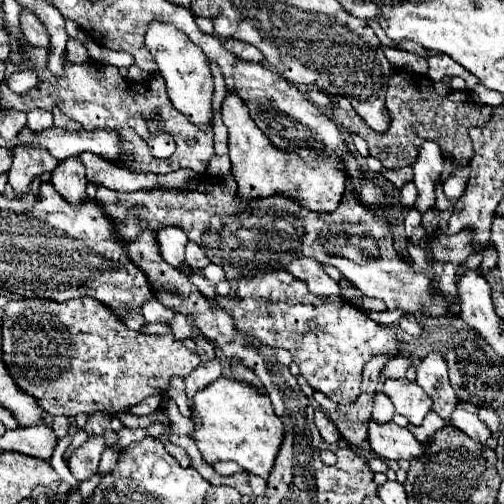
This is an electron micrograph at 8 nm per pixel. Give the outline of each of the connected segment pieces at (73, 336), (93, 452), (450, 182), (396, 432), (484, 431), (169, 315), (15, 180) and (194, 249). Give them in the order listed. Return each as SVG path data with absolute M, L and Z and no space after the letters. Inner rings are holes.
M23 298L11 300L3 308L3 352L7 360L7 368L19 382L23 392L39 398L45 412L49 416L67 414L71 418L79 416L81 412L93 414L99 410L113 410L119 412L127 406L139 404L141 400L165 392L169 382L165 376L189 376L199 366L199 356L193 354L179 342L173 334L145 334L129 330L105 304L99 300L79 298L67 300L67 304L55 304L51 300L41 298Z
M89 438L81 448L77 448L71 456L71 460L67 462L71 474L83 482L83 480L89 480L97 474L97 468L99 468L99 460L101 460L101 454L105 450L105 442L99 440L99 438Z
M459 164L452 175L443 183L443 191L448 199L457 201L465 190L465 185L468 181L471 171L471 164Z
M369 420L369 442L371 448L387 460L415 460L425 454L425 444L395 422L375 424Z
M457 406L453 410L453 414L449 418L449 424L455 426L457 430L465 432L467 436L471 436L477 442L487 442L487 438L489 438L489 428L475 414L463 410L461 406Z
M149 300L143 304L143 312L147 322L171 322L173 320L173 310L165 308L159 300Z
M15 148L13 166L9 170L9 184L17 194L25 196L31 190L31 182L35 180L35 176L51 172L55 164L57 160L43 148Z
M189 242L185 248L185 260L191 268L205 268L209 264L209 258L203 254L203 250L199 248L199 244Z

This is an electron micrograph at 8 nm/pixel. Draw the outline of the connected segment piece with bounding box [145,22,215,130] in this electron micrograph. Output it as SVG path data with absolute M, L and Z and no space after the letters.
M167 22L149 24L145 44L153 54L161 76L167 82L167 94L173 106L201 130L213 124L213 74L209 68L209 60L207 56L203 56L199 46L195 46L181 30Z

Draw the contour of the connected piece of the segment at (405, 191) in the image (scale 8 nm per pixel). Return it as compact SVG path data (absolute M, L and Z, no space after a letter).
M407 182L403 188L401 188L401 202L405 208L411 208L415 204L415 198L417 198L417 188L413 182Z

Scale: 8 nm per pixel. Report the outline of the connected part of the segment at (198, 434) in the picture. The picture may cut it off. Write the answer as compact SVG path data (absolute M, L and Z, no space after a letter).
M221 376L213 384L197 392L193 402L195 402L193 438L205 462L215 464L233 460L243 470L267 478L275 464L279 448L285 440L283 422L273 412L271 400L247 382Z

